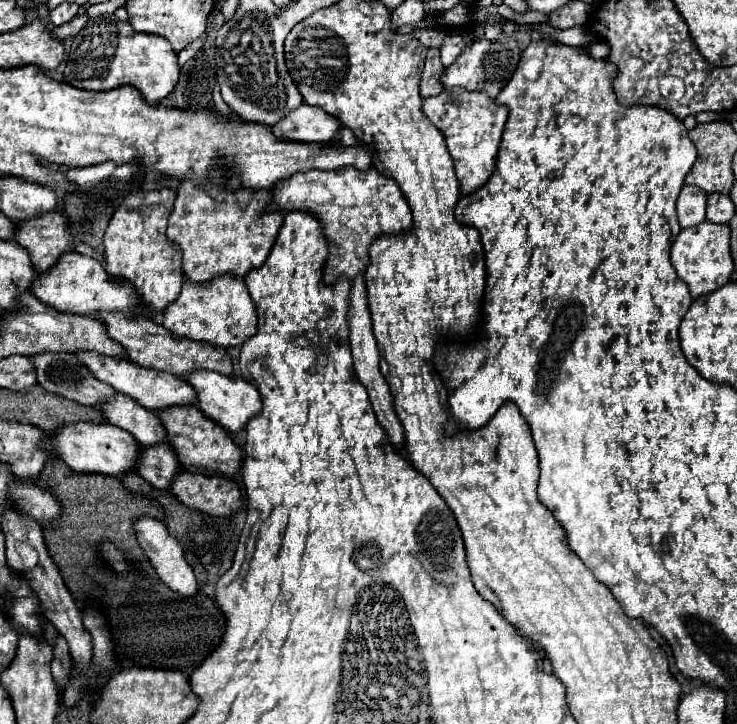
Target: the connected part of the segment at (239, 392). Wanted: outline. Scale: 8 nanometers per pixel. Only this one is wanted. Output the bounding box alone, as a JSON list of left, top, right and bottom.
[186,372,262,432]

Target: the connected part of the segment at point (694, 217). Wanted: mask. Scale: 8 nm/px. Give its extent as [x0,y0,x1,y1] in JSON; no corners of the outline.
[676,186,706,228]

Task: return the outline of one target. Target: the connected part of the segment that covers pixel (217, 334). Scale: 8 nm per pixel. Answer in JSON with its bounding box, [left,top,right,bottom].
[162,274,258,346]

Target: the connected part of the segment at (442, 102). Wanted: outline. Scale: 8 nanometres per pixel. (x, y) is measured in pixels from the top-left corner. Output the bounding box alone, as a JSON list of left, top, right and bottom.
[424,90,508,194]

